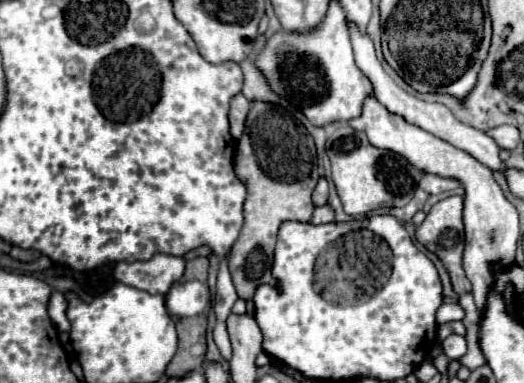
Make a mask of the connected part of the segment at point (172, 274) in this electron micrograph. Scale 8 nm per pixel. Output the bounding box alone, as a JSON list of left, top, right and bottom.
[113,253,185,295]

